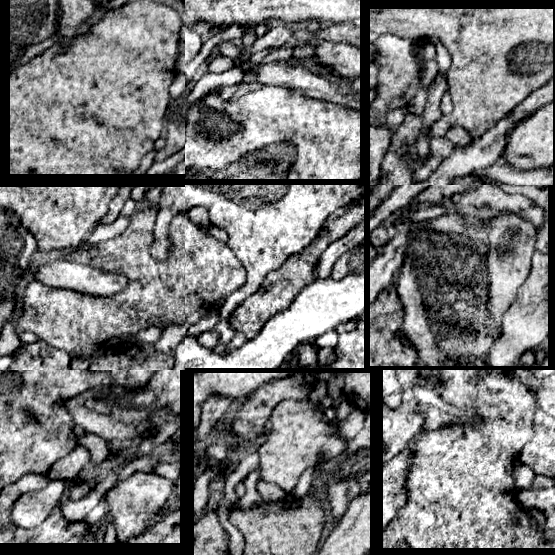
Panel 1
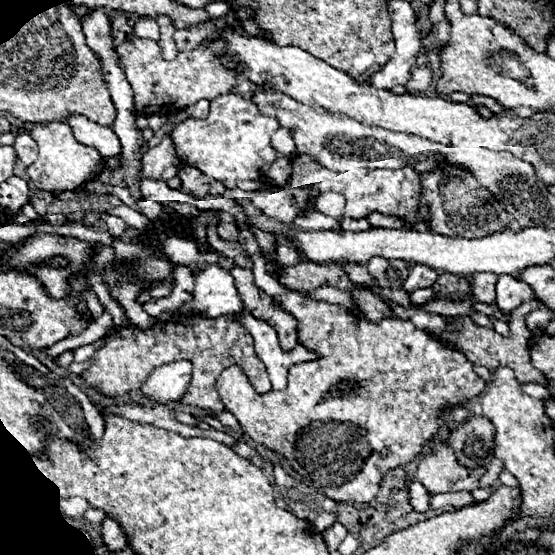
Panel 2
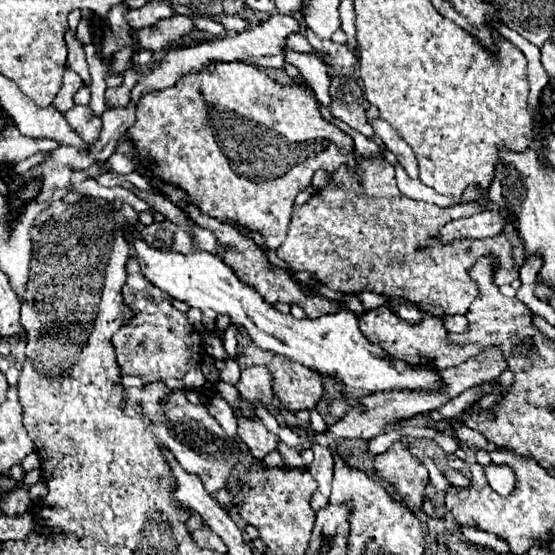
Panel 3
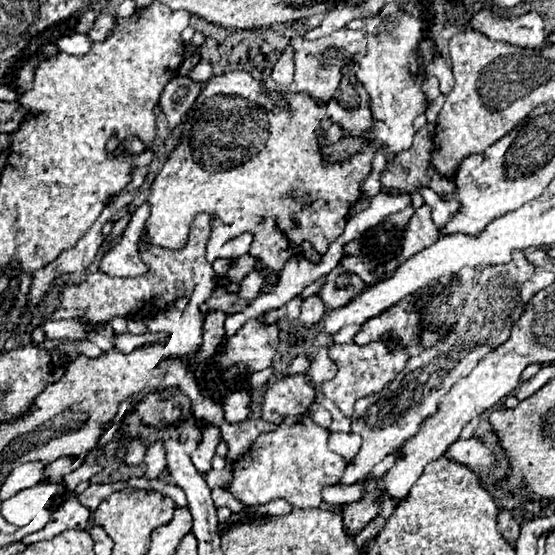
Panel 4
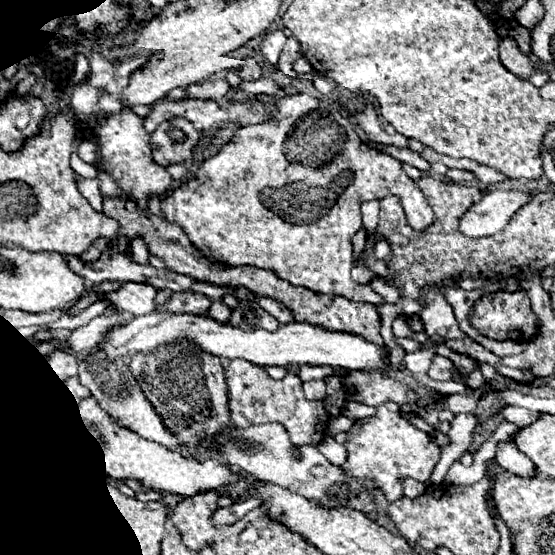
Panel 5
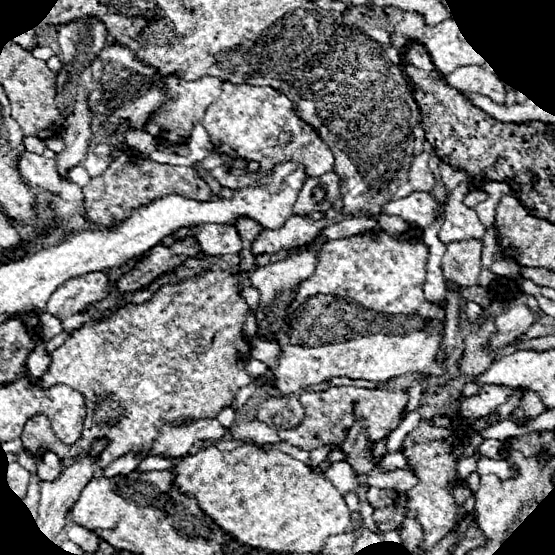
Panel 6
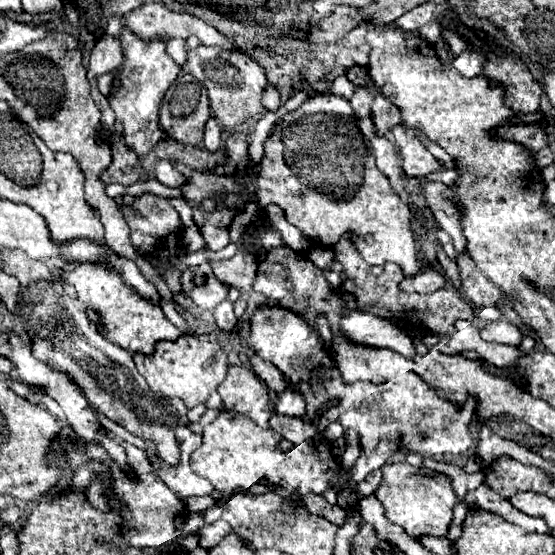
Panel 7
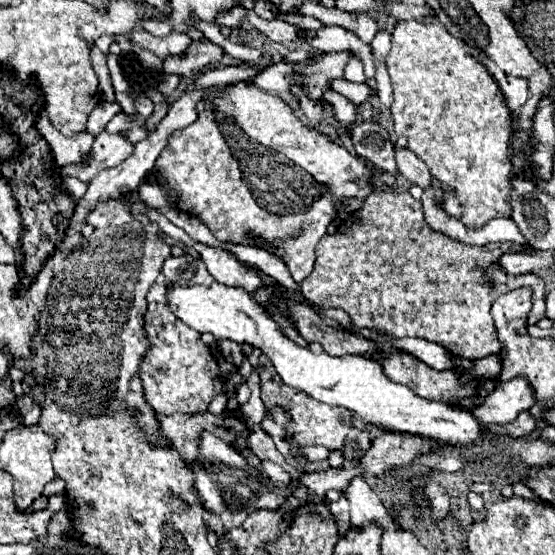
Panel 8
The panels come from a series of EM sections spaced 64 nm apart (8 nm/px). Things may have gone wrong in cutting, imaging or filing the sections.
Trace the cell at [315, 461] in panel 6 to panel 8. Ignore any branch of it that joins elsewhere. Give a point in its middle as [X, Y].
[357, 93]

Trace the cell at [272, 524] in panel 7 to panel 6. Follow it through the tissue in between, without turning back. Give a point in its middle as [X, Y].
[29, 84]

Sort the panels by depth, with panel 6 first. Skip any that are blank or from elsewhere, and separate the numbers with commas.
6, 8, 3, 1, 5, 2, 4, 7

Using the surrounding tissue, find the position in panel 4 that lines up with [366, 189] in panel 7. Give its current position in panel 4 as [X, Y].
[186, 172]

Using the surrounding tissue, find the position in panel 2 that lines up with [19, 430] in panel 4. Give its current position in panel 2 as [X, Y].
[10, 275]

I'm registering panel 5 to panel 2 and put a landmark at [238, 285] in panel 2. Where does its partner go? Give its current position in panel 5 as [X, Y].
[409, 309]

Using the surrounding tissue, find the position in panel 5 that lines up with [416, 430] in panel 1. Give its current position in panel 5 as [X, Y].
[288, 492]

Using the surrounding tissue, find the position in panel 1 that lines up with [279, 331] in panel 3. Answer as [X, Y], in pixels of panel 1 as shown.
[249, 361]

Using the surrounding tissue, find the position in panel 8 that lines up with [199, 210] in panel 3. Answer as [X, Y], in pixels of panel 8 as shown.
[225, 244]

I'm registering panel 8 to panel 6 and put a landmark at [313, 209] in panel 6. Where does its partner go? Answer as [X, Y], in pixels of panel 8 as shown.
[199, 265]

